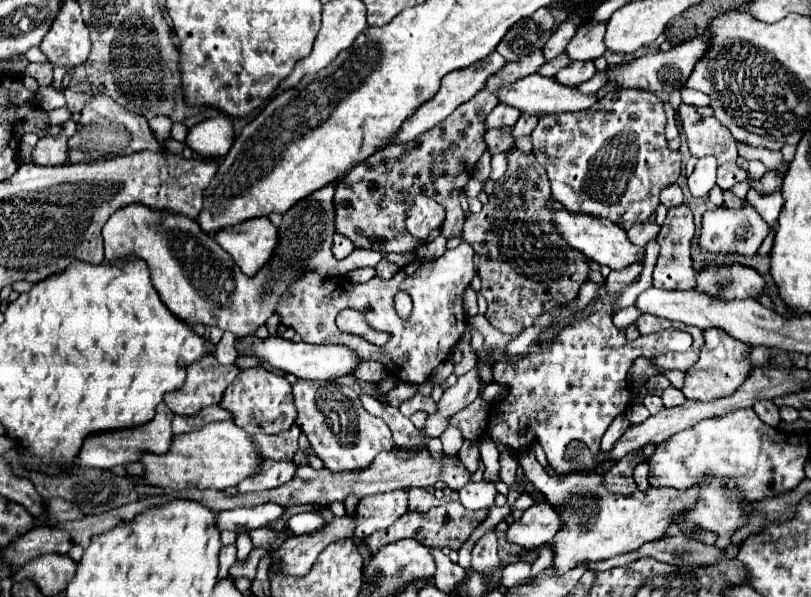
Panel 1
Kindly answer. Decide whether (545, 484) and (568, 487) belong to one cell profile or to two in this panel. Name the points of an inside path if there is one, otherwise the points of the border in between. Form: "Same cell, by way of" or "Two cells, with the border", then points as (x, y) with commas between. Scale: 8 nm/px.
Same cell, by way of (556, 489)

